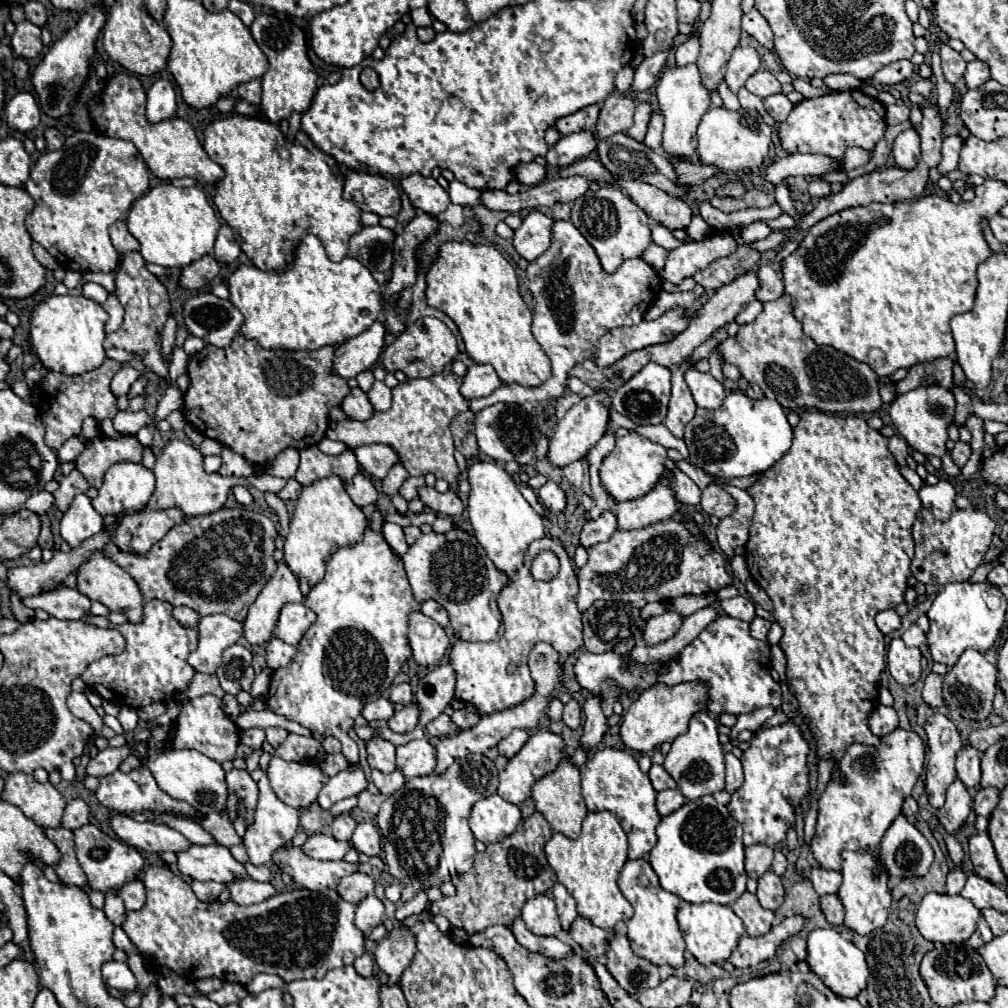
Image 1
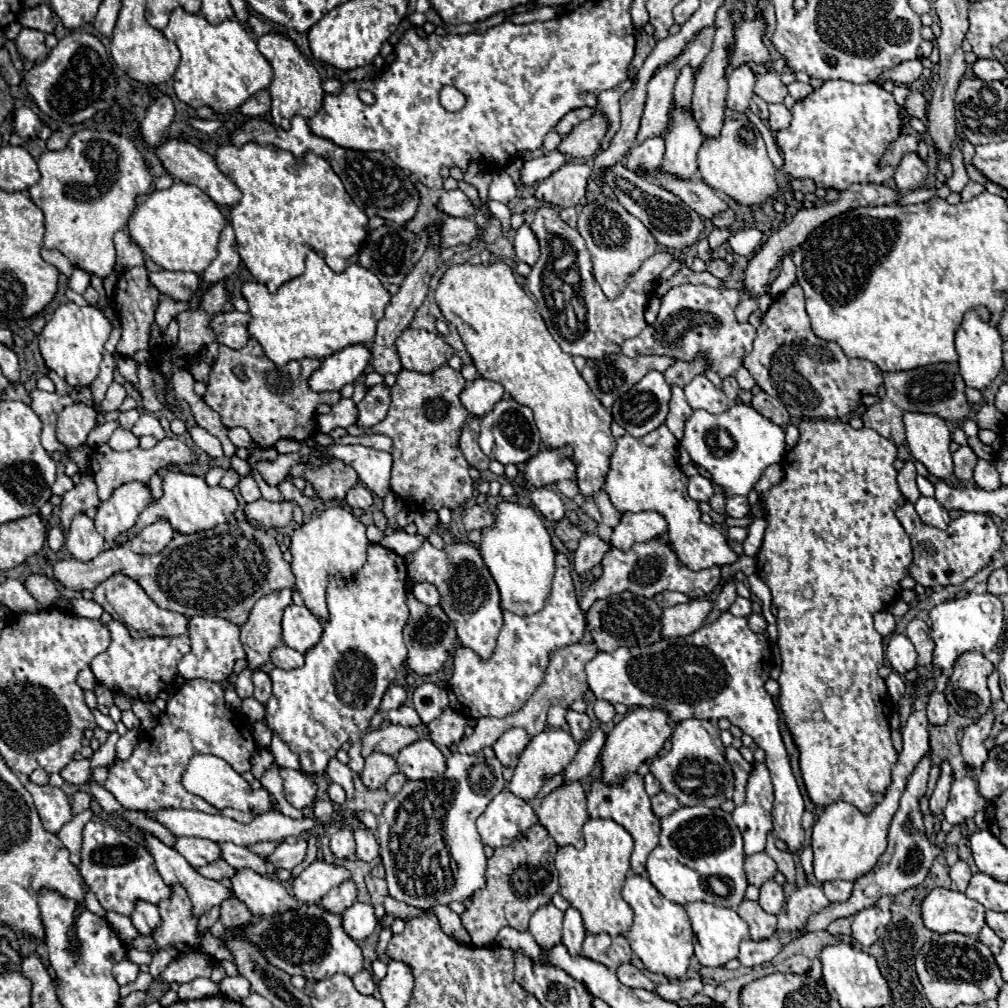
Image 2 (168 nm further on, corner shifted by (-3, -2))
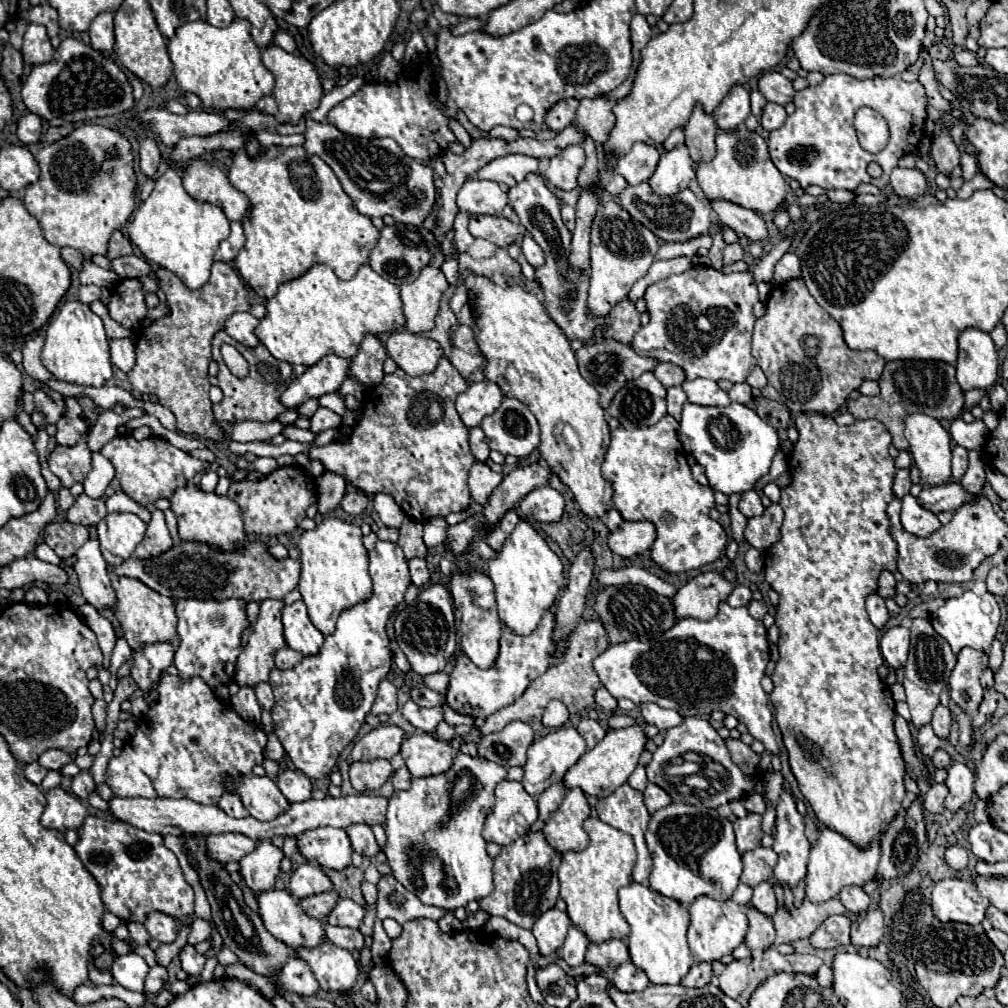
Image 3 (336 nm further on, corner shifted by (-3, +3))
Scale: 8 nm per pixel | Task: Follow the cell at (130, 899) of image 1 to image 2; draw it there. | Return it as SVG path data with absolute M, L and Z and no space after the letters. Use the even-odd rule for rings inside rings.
M138 901L132 915L130 915L134 927L142 933L142 935L150 935L154 927L160 925L160 915L158 915L158 907L146 901Z

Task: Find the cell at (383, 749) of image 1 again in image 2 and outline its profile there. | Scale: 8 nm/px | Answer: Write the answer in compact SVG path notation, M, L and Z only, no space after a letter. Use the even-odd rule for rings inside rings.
M372 753L372 755L366 757L366 767L364 767L364 773L362 773L362 781L368 789L378 789L396 771L398 771L398 765L396 765L394 757L386 755L386 753Z

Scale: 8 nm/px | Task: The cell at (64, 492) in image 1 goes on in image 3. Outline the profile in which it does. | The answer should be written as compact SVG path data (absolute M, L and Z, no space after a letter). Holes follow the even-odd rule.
M86 494L78 496L74 506L68 510L68 520L74 524L82 524L86 528L98 526L98 522L104 520L106 516L108 516L108 512L106 512L104 502L88 498Z

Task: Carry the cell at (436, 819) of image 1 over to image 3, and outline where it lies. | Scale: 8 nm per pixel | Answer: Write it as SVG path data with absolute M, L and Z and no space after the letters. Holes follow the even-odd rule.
M458 754L448 772L428 778L412 778L412 786L404 792L396 792L390 798L386 814L386 836L388 844L384 854L388 856L394 876L412 890L424 904L438 906L454 912L466 906L470 900L480 900L494 890L492 858L486 852L486 840L482 838L482 826L486 816L492 812L496 802L494 786L506 778L506 768L484 758L472 758Z

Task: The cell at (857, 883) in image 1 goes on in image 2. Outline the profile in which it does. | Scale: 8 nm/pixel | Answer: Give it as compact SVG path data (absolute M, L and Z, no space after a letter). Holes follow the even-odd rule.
M868 907L862 909L852 917L852 937L862 943L864 947L872 945L890 923L890 911L882 911L880 907Z

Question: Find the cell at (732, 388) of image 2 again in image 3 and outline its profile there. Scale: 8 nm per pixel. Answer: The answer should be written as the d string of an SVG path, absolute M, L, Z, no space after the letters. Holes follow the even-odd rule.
M744 382L744 384L734 384L734 388L728 392L730 400L732 402L738 402L738 404L752 404L752 388Z

